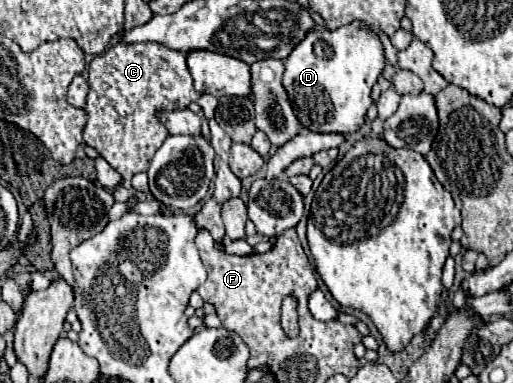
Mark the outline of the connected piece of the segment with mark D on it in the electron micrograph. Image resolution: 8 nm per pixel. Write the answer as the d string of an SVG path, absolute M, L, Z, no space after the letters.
M363 21L339 29L311 29L285 59L283 87L303 127L315 133L357 133L373 103L369 93L385 67L383 45Z

